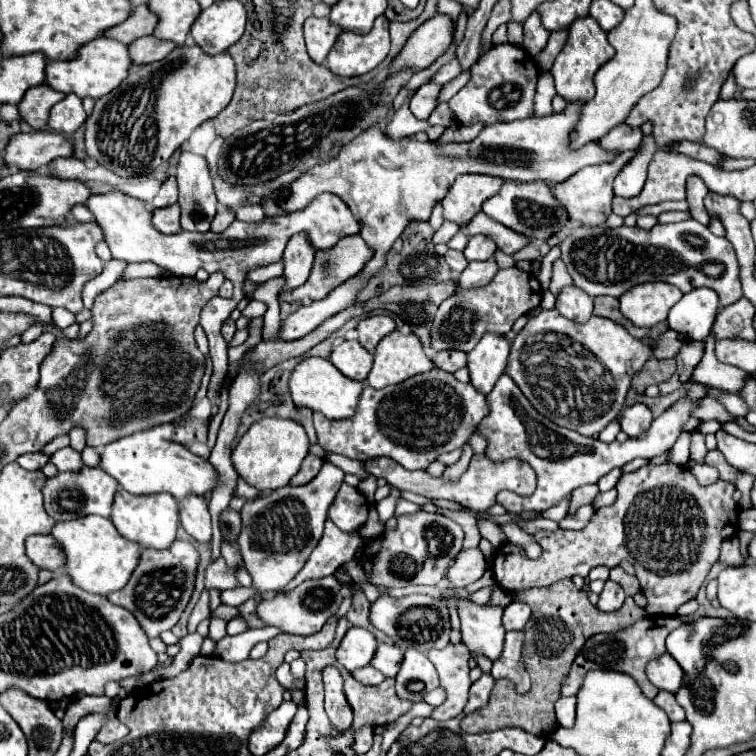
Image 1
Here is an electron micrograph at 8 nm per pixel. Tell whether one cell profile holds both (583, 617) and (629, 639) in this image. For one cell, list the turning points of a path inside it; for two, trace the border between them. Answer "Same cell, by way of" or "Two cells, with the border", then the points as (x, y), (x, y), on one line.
Two cells, with the border (576, 658), (582, 646), (592, 636), (596, 634), (614, 635), (616, 632), (624, 631), (636, 625), (636, 622), (643, 620), (647, 615)

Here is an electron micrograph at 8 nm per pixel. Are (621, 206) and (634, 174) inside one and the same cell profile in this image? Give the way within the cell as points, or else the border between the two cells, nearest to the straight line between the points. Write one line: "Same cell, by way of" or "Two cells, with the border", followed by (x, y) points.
Two cells, with the border (615, 195), (621, 196), (622, 198), (630, 199), (640, 194), (646, 183), (649, 161), (652, 160), (652, 156), (657, 152), (658, 148)

